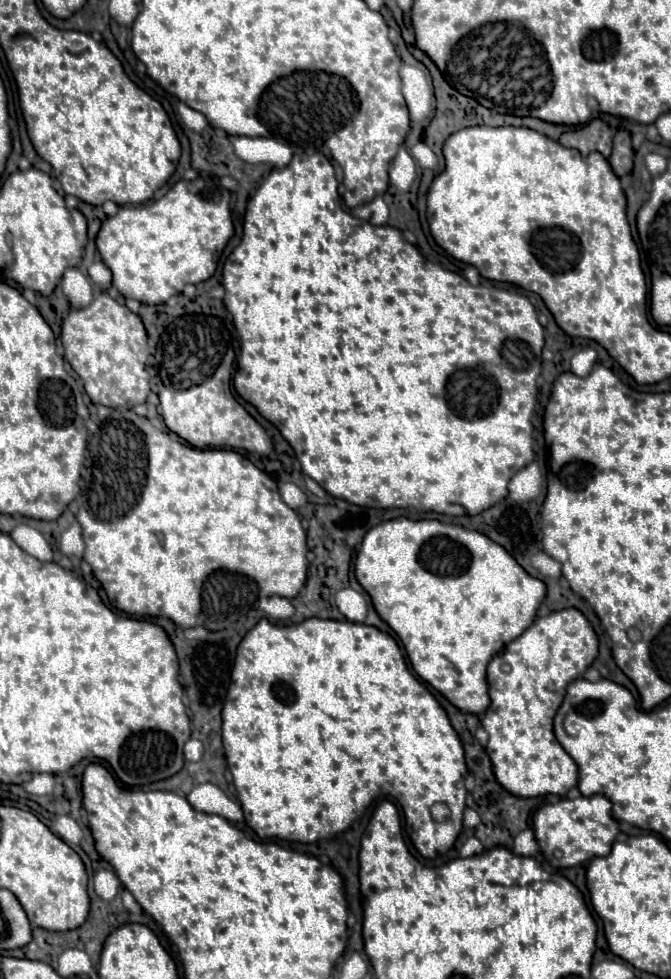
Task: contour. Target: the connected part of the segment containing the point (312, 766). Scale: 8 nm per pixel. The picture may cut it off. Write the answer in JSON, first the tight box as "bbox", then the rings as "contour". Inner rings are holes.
{"bbox":[222,617,466,857],"contour":[[[310,617],[298,625],[274,625],[268,619],[260,619],[254,629],[246,633],[242,643],[236,651],[236,663],[228,687],[228,695],[222,709],[222,743],[228,759],[228,767],[234,777],[234,785],[238,789],[238,799],[242,803],[242,811],[246,823],[258,833],[262,839],[286,839],[286,841],[300,841],[300,843],[314,843],[322,837],[332,837],[336,833],[346,831],[362,815],[373,800],[386,795],[400,803],[406,817],[406,831],[422,857],[436,857],[446,853],[458,833],[462,831],[462,817],[466,807],[466,761],[464,761],[464,747],[450,725],[450,719],[438,699],[408,671],[404,655],[396,643],[396,639],[372,625],[352,623],[352,621],[334,621],[334,619],[318,619]],[[436,803],[444,803],[450,809],[450,819],[444,823],[436,823],[430,815],[430,807]]]}

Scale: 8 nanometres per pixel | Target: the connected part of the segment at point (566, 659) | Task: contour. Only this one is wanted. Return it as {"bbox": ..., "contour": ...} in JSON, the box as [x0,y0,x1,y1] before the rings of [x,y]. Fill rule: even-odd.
{"bbox":[482,607,598,797],"contour":[[[570,607],[554,611],[546,617],[538,617],[518,639],[498,651],[488,663],[488,685],[490,685],[490,707],[482,719],[482,727],[490,735],[486,753],[492,759],[496,779],[516,797],[538,797],[538,795],[566,795],[578,783],[578,765],[562,749],[552,731],[552,719],[564,699],[566,685],[584,675],[598,655],[598,637],[590,627],[582,611]]]}

